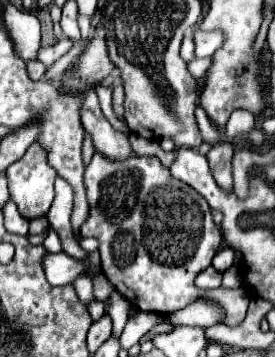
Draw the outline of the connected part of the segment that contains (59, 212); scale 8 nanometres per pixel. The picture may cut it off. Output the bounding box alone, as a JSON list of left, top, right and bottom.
[46,177,90,263]

